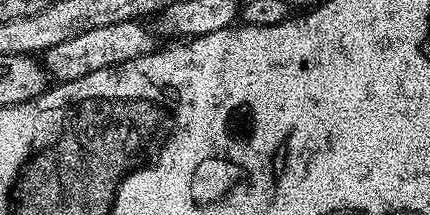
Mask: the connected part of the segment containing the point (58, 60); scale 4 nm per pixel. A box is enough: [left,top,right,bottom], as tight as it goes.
[41,20,152,82]

